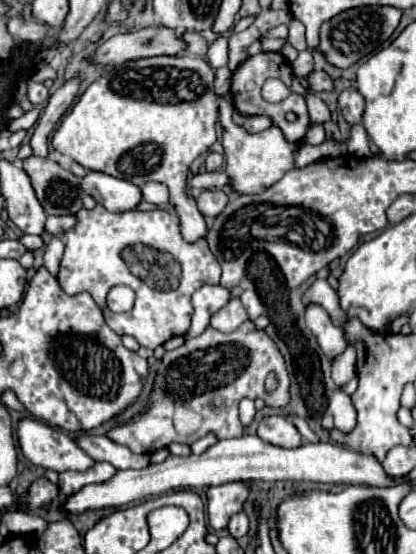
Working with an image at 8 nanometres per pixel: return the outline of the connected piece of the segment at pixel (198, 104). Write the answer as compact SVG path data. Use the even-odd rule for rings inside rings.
M183 53L135 59L103 73L95 83L91 83L87 91L79 97L71 113L61 121L51 143L61 155L69 155L85 169L101 171L117 179L127 179L139 187L143 187L149 181L165 183L171 193L171 205L175 207L181 219L181 235L185 237L185 241L197 241L199 237L205 237L207 227L203 215L197 209L195 199L187 193L187 177L189 165L201 153L207 153L209 147L217 141L217 107L219 101L213 87L213 71L201 57Z

